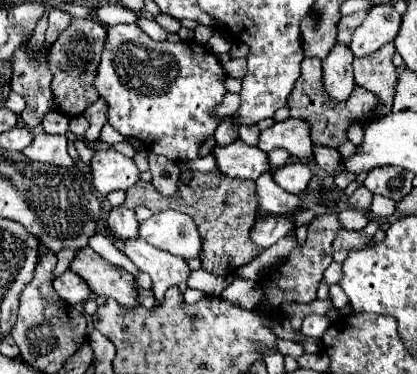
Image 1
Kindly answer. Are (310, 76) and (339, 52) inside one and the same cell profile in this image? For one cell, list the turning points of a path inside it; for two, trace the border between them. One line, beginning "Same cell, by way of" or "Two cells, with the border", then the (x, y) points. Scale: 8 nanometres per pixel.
Two cells, with the border (321, 59), (321, 85), (323, 86), (325, 97), (329, 101), (337, 103), (348, 101), (355, 85)

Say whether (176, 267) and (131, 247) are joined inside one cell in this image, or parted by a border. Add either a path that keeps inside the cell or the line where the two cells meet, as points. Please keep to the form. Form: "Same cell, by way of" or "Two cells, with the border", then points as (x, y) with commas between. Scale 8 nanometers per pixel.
Same cell, by way of (176, 266)

